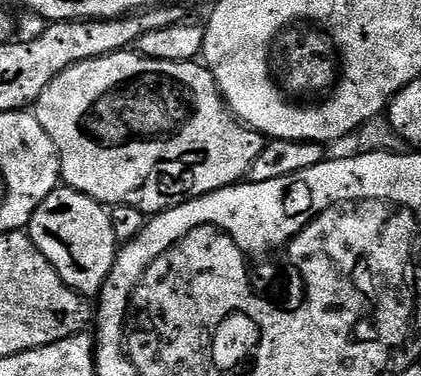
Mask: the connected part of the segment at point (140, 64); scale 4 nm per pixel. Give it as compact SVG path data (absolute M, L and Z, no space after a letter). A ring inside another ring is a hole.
M132 49L121 50L118 54L108 54L95 60L83 60L67 68L62 74L55 76L55 80L51 80L51 84L47 84L47 88L38 96L35 113L39 124L55 144L57 154L61 158L61 176L68 189L86 194L87 197L94 198L109 208L115 206L139 208L147 216L161 214L193 198L202 198L216 190L238 185L248 175L255 160L259 160L259 152L263 152L266 143L266 139L258 130L250 130L248 126L238 122L233 111L222 98L221 89L218 88L215 76L208 66L197 60L192 62L151 60Z

